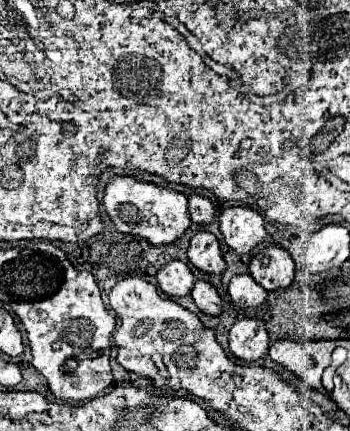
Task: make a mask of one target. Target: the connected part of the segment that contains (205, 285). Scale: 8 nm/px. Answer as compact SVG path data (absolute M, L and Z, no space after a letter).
M197 279L195 287L191 291L191 297L195 299L197 307L209 315L219 315L221 313L221 299L217 295L217 289L213 287L213 283Z

